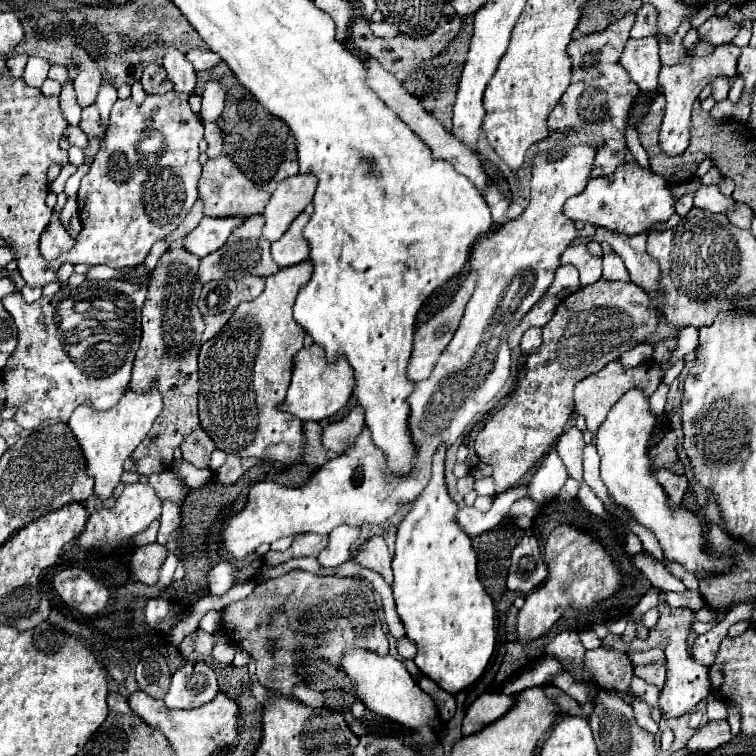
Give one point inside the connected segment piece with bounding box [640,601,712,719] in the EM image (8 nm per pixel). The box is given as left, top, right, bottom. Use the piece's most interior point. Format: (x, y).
(687, 683)

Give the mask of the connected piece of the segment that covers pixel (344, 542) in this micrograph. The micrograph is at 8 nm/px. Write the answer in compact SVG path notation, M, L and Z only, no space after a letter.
M340 525L334 531L330 531L328 537L330 537L328 547L320 551L318 561L322 567L338 567L340 563L352 557L352 543L356 541L356 537L360 537L360 527Z

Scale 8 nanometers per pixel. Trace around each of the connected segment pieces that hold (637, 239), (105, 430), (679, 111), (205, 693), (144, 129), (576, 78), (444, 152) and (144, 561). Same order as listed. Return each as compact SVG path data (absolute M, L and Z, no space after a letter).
M594 227L592 241L610 243L610 247L624 259L632 281L638 283L644 291L652 293L654 297L658 295L656 281L660 277L660 269L658 269L658 263L646 255L646 237L644 235L628 237L628 235L612 233L612 231L602 229L602 227Z
M128 387L124 391L124 395L120 397L120 403L116 403L116 407L112 407L108 411L92 411L92 407L82 403L70 415L68 425L74 431L78 443L84 451L86 469L88 469L88 475L94 477L94 493L98 499L106 501L108 497L112 497L112 491L120 483L120 475L124 471L122 463L144 441L144 437L148 435L152 423L160 415L160 411L162 411L162 399L160 399L158 391L136 393Z
M732 43L720 45L716 47L710 55L704 57L696 57L696 55L688 55L684 59L680 59L680 63L668 67L662 65L660 75L658 75L658 91L666 97L666 115L662 121L662 129L660 129L660 147L664 153L668 155L680 155L684 153L684 149L688 147L688 139L690 139L690 111L692 111L692 103L696 101L698 93L716 77L716 75L724 75L724 77L732 77L736 73L736 59L740 55L740 49Z
M188 661L172 675L172 685L164 703L174 709L196 709L210 703L218 693L220 689L212 667Z
M174 91L164 95L146 95L142 105L136 105L130 97L116 101L110 113L110 127L104 135L100 151L90 167L90 173L82 179L78 191L78 215L82 231L70 251L48 261L54 271L62 263L82 265L108 265L108 267L136 267L150 253L152 245L168 237L186 217L194 201L198 199L196 181L200 177L198 143L204 137L204 125L194 117L188 95L176 95Z
M624 15L622 19L618 19L612 25L608 25L604 31L584 35L580 39L574 39L568 45L568 55L572 59L572 81L570 81L566 93L562 95L562 99L558 101L558 105L554 107L554 111L550 113L550 117L548 117L548 131L550 131L550 135L558 133L560 137L568 137L568 135L590 133L592 137L600 139L600 145L598 145L596 157L594 157L592 177L608 177L618 167L626 165L626 151L628 151L628 147L626 147L624 129L626 129L626 123L628 123L628 113L630 113L630 107L634 103L634 97L638 95L638 85L630 79L630 75L620 65L620 55L622 55L624 45L626 45L626 41L630 37L632 25L634 25L634 15Z
M368 57L368 61L366 61L366 83L368 83L368 87L398 115L398 119L400 119L402 123L406 123L406 125L430 147L434 159L450 161L452 167L454 167L458 173L466 175L466 177L478 187L478 191L480 191L482 195L486 193L486 189L488 189L488 175L486 175L486 171L484 171L484 167L482 167L482 163L480 163L478 153L470 151L470 149L468 149L466 145L462 145L452 133L448 133L434 117L430 117L430 115L424 111L424 107L420 105L420 101L418 101L414 95L410 95L410 93L402 87L402 83L400 83L392 73L384 71L384 67L380 67L380 63L376 63L376 59L372 59L372 57Z
M150 543L136 547L132 553L130 575L146 585L154 585L158 579L158 569L166 557L166 547L160 543Z

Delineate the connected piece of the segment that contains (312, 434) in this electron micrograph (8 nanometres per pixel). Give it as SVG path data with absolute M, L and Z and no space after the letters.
M306 421L304 423L304 433L306 433L306 455L304 455L304 463L314 465L314 467L320 467L320 465L324 465L330 459L330 453L322 445L320 431L322 431L320 423L316 423L316 421Z

